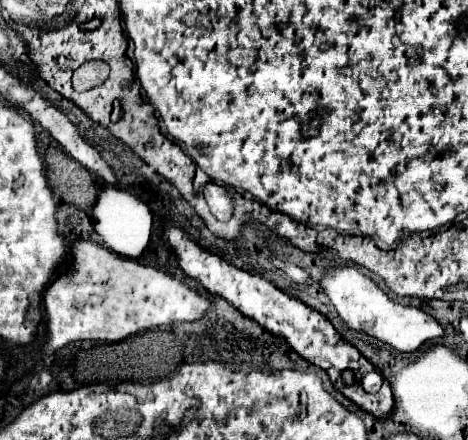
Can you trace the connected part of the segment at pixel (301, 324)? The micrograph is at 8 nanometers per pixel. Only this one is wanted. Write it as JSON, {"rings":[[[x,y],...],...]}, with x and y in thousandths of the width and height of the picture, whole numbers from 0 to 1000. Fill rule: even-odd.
{"rings":[[[350,505],[350,541],[359,550],[359,559],[372,568],[376,586],[380,586],[380,605],[389,609],[389,618],[415,636],[423,636],[449,668],[479,677],[483,686],[491,686],[509,709],[517,709],[521,718],[538,723],[543,732],[551,732],[560,745],[568,745],[573,755],[581,755],[585,764],[607,768],[624,795],[632,795],[650,818],[658,818],[671,832],[684,832],[688,841],[701,845],[709,873],[718,886],[726,886],[744,909],[752,909],[765,927],[799,941],[803,950],[816,950],[825,941],[833,941],[838,932],[838,891],[829,868],[816,873],[808,895],[786,895],[774,882],[774,859],[786,845],[799,845],[803,836],[752,786],[744,782],[718,750],[714,741],[701,732],[697,718],[688,718],[679,705],[671,705],[667,695],[650,691],[645,682],[603,664],[594,650],[585,650],[577,636],[568,636],[556,623],[530,618],[530,614],[513,614],[496,600],[487,600],[479,586],[470,586],[466,577],[444,573],[440,564],[432,564],[427,555],[419,555],[389,518],[372,514],[368,505]],[[735,836],[748,836],[761,850],[761,868],[752,882],[744,882],[731,868],[726,845]]]}

